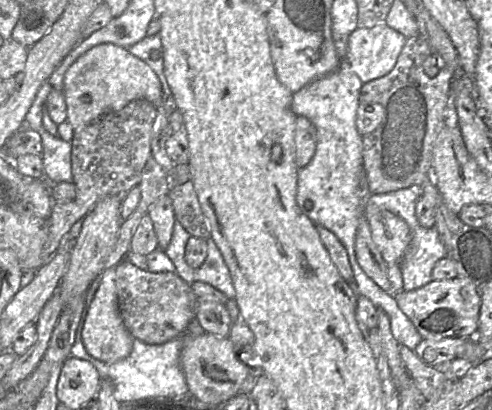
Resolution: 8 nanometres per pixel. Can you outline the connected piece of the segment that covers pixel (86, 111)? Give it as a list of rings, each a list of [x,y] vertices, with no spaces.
[[[112,43],[96,45],[77,58],[65,73],[62,92],[66,102],[67,121],[73,130],[108,112],[121,110],[133,100],[146,100],[156,107],[164,99],[155,72],[128,49]]]

